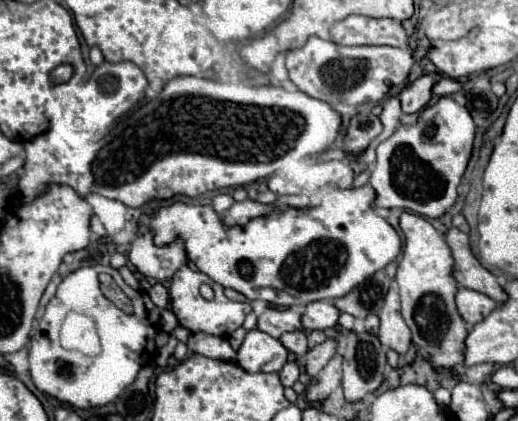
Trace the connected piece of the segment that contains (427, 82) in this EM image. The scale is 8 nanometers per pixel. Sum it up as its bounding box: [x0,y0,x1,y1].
[400,74,438,114]

